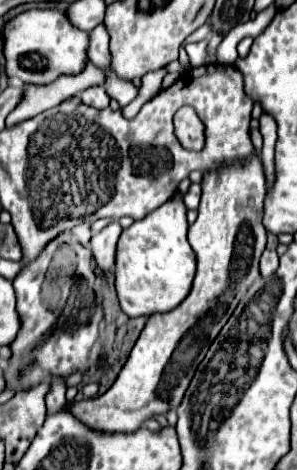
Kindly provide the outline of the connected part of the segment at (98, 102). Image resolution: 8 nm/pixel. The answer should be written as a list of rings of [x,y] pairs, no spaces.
[[[91,87],[91,89],[83,91],[81,101],[89,107],[95,107],[95,109],[107,109],[109,107],[109,97],[107,97],[103,87]]]

